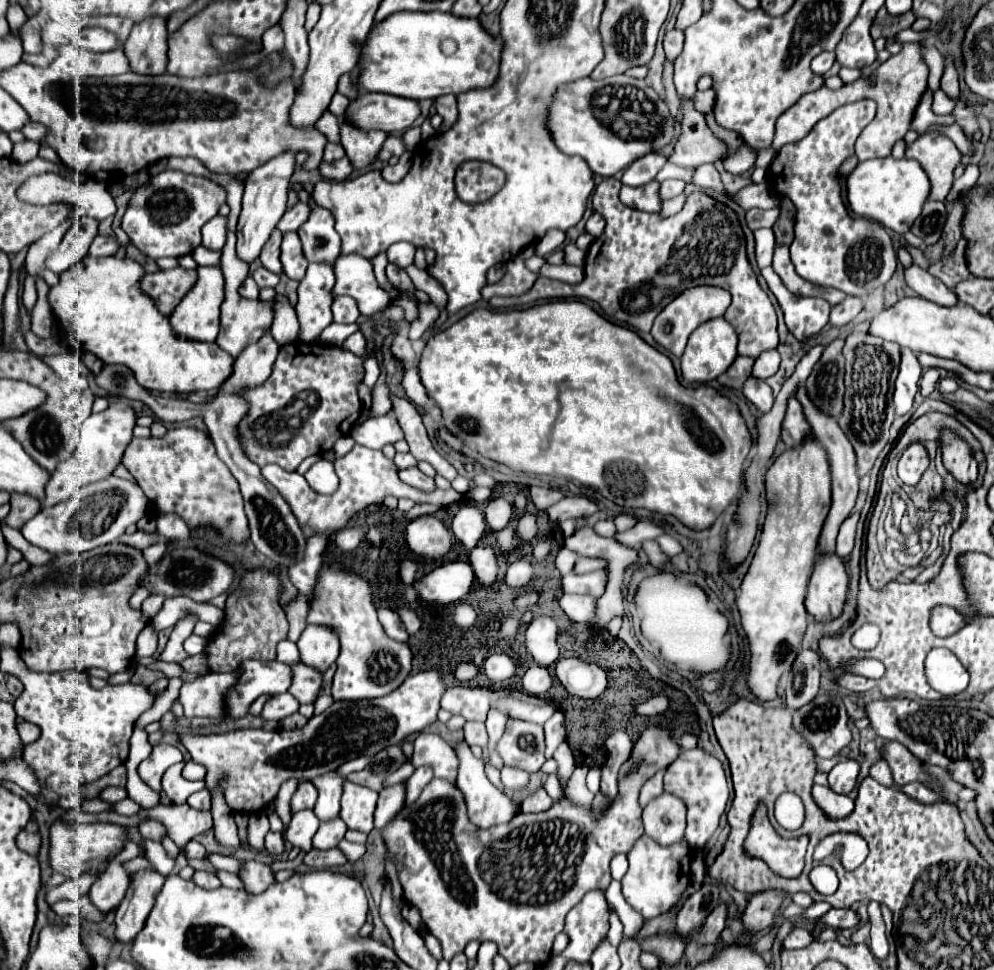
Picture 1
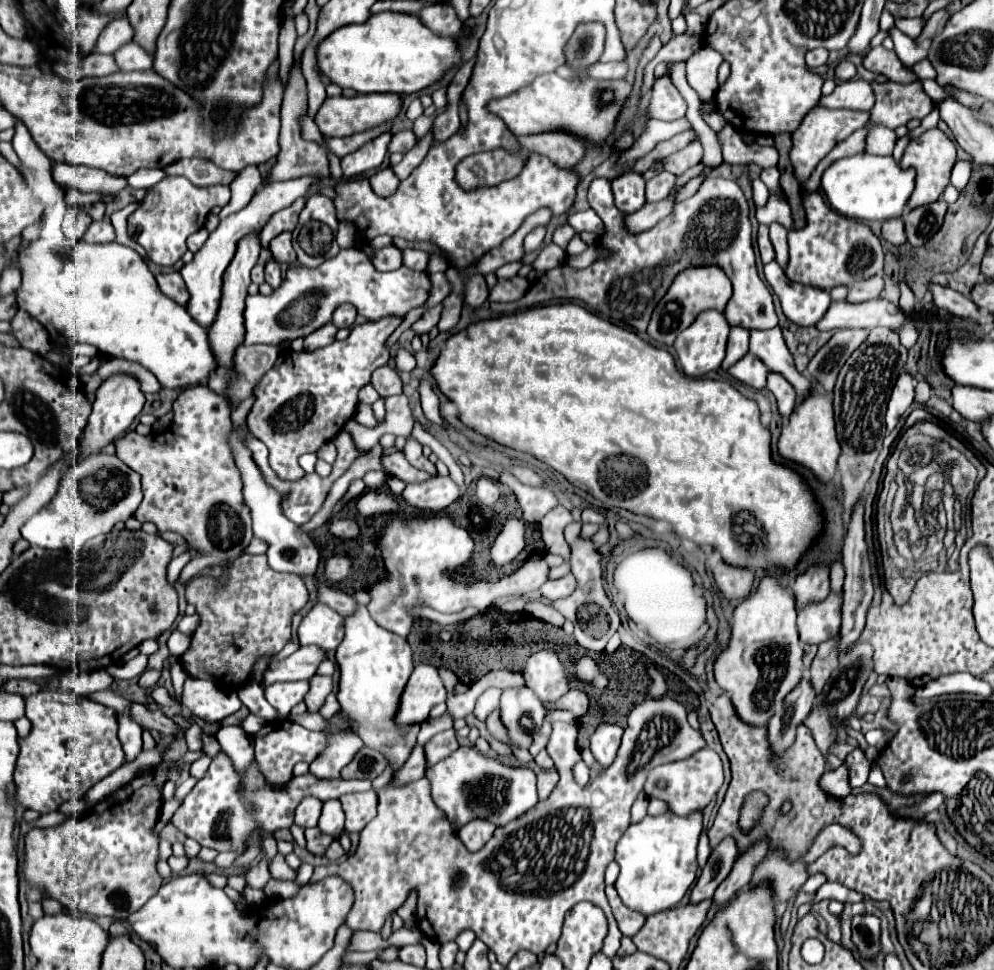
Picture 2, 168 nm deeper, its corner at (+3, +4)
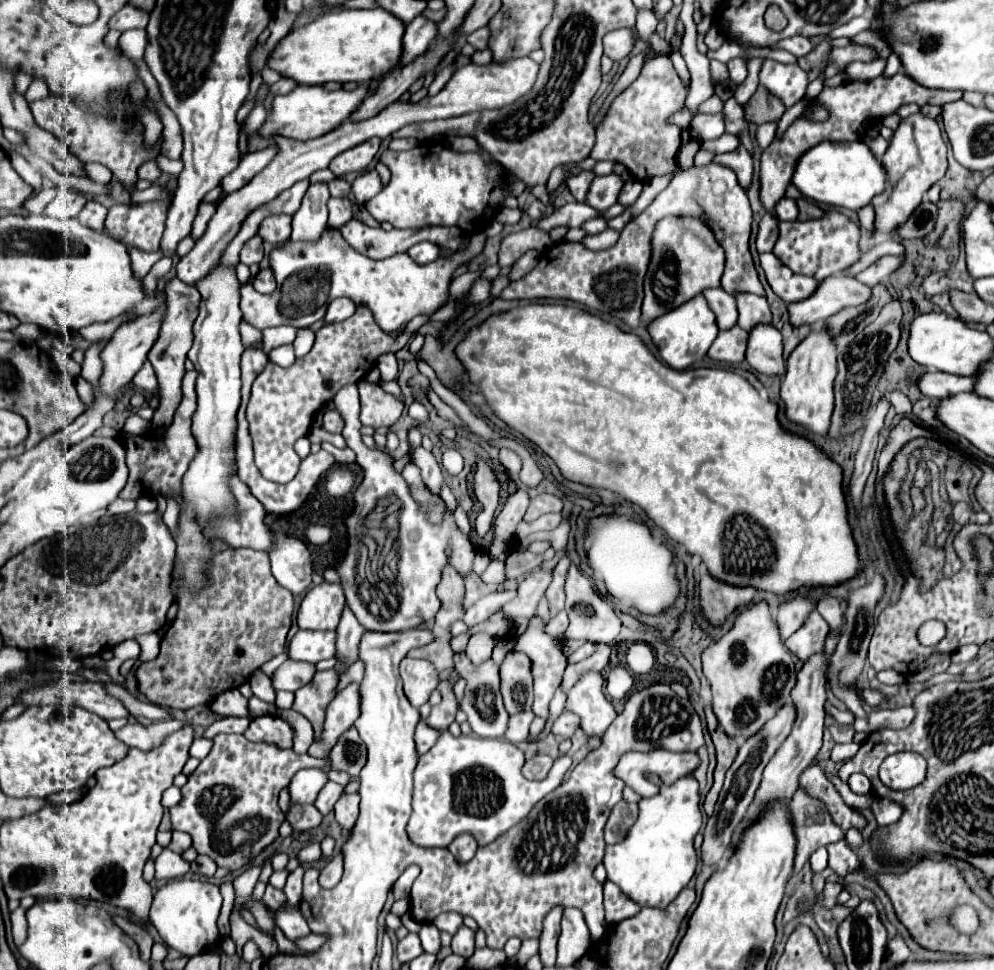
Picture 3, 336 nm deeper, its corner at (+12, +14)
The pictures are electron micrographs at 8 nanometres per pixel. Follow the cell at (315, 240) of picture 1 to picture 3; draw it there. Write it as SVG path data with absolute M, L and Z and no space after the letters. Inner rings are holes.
M310 184L310 188L304 194L302 206L292 216L292 242L304 240L304 242L318 242L322 232L326 230L328 220L328 186L326 184Z

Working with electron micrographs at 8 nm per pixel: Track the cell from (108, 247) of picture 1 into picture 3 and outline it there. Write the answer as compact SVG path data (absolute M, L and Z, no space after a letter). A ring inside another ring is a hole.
M90 200L90 202L84 206L84 210L78 214L78 220L80 220L84 226L92 228L92 230L104 230L106 214L108 214L108 210L106 210L100 202Z

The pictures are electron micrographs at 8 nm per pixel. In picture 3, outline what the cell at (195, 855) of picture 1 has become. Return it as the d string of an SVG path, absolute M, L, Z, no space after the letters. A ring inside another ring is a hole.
M172 832L172 842L170 842L170 850L182 854L186 848L192 846L192 840L188 834L182 834L182 832Z

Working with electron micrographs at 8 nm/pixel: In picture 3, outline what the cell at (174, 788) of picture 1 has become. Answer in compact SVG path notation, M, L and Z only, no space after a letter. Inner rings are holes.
M198 738L198 740L194 740L194 742L192 742L192 746L190 746L190 756L192 756L192 758L202 760L202 758L210 752L210 748L212 748L212 740Z

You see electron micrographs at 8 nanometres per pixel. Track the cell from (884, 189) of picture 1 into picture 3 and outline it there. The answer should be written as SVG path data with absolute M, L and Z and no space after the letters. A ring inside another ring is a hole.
M822 142L802 156L792 176L792 184L796 184L804 196L828 206L850 210L860 210L870 204L876 194L886 190L886 182L884 166L864 142Z

